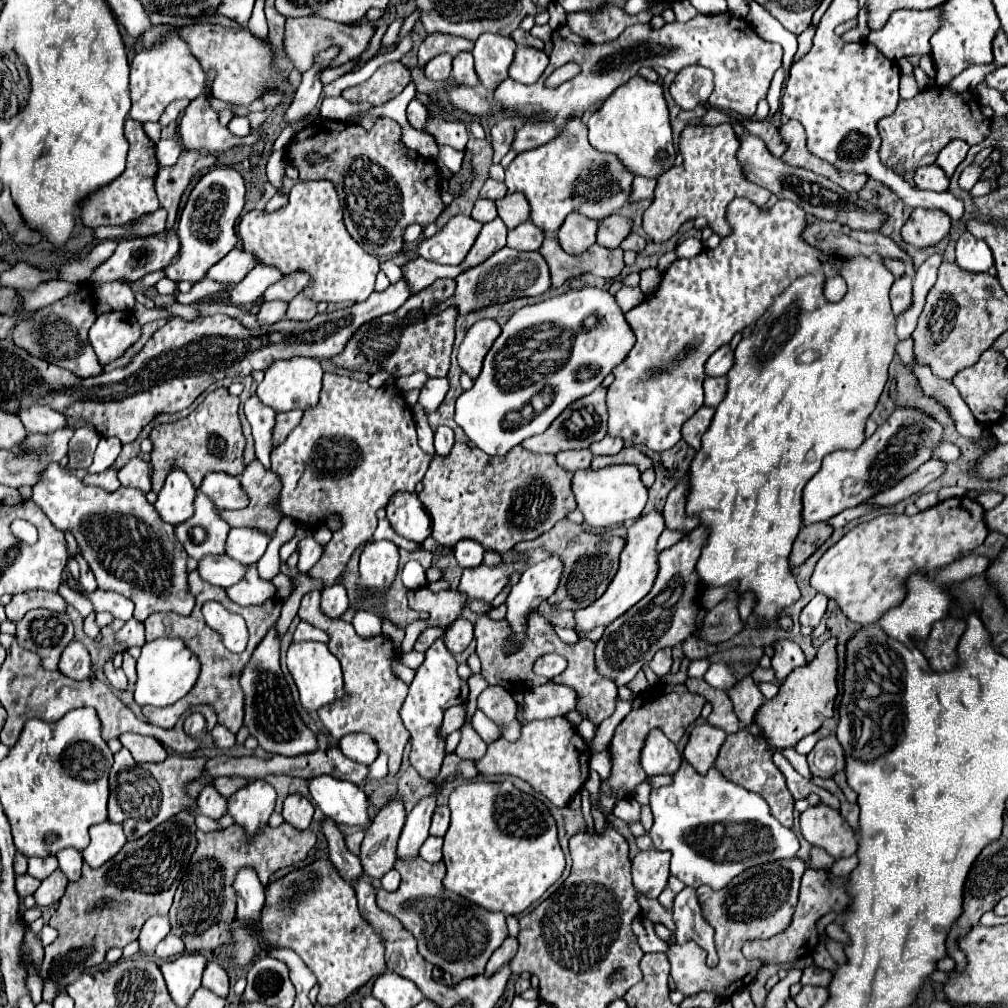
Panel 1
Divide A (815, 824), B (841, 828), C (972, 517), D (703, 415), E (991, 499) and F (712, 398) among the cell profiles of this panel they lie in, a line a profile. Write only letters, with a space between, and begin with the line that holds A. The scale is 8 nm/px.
A B
C
D
E
F

